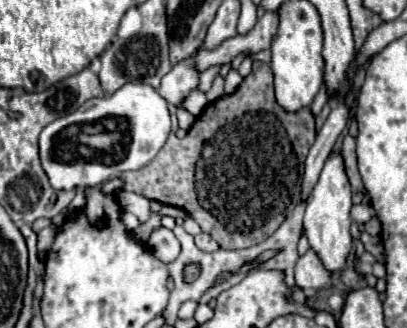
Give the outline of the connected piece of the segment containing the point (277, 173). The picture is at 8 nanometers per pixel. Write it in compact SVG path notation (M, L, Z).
M254 61L252 73L240 87L232 95L210 103L184 139L166 141L146 167L122 173L122 191L184 209L222 249L246 249L266 241L300 201L304 159L316 137L310 109L304 107L298 113L286 113L274 99L272 81L274 75L270 67Z

